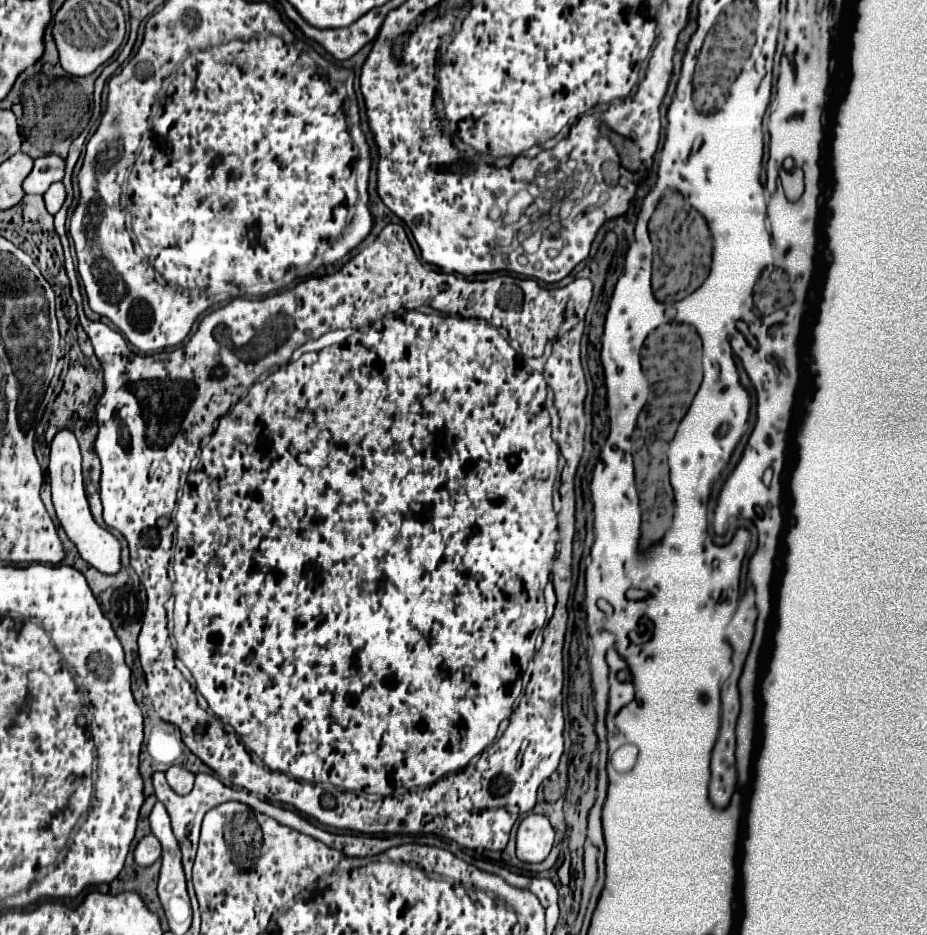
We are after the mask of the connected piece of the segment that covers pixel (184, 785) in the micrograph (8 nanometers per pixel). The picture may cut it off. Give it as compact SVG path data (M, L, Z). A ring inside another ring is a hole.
M172 765L168 771L166 771L166 779L168 779L168 785L178 793L178 795L186 795L192 791L194 787L194 773L190 773L188 769L184 767L178 767L178 765Z

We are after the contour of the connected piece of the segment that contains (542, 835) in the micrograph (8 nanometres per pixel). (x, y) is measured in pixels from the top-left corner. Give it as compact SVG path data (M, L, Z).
M530 813L516 831L516 857L524 863L540 863L554 845L554 829L544 815Z

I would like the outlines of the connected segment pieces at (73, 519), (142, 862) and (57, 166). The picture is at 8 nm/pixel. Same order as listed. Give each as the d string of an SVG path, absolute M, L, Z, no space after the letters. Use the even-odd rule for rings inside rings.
M62 429L56 433L54 441L52 441L52 447L50 447L50 487L52 487L52 501L54 501L54 507L56 507L56 515L68 535L68 539L76 545L80 557L84 561L88 561L92 567L96 567L100 573L106 573L106 575L116 575L122 567L120 563L120 551L122 551L122 545L120 541L110 533L106 531L104 527L100 527L92 513L90 513L90 507L88 507L88 499L86 499L86 493L84 493L84 483L82 483L82 469L80 469L80 447L78 447L78 441L74 437L72 431L68 429Z
M150 833L140 839L134 849L134 859L140 867L150 867L160 857L160 841Z
M46 155L36 159L32 173L24 181L26 193L46 193L54 181L62 181L66 159L60 155Z

